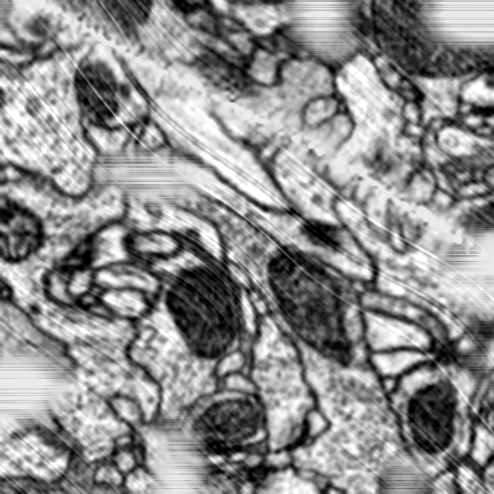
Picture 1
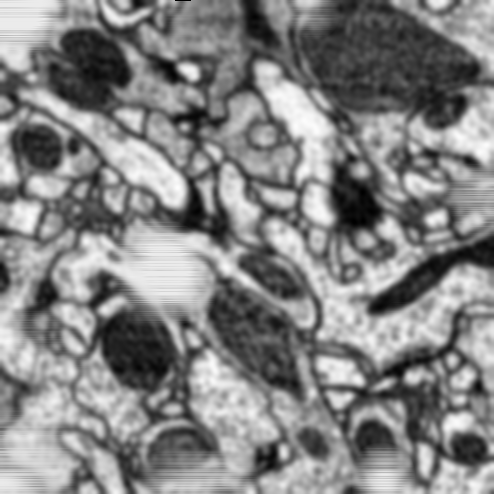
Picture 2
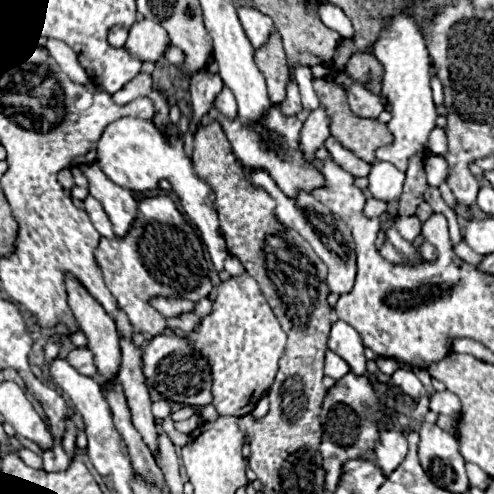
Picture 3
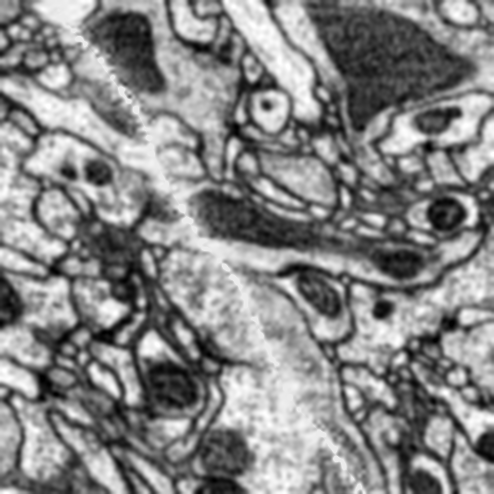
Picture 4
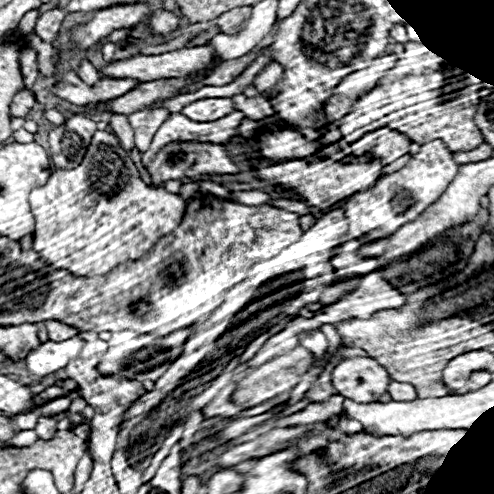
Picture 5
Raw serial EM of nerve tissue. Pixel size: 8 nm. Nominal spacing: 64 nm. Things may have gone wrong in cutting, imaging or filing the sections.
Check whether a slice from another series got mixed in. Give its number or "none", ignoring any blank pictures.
none

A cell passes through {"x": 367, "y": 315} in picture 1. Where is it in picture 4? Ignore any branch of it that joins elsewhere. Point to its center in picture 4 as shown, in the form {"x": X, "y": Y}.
{"x": 377, "y": 390}

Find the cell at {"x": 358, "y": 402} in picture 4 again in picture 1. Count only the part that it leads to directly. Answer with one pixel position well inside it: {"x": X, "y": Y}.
{"x": 394, "y": 364}

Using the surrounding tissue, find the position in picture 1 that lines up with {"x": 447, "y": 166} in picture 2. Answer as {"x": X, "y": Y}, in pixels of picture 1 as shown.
{"x": 489, "y": 124}

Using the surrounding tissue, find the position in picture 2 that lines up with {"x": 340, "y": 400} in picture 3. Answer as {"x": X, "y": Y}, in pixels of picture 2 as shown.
{"x": 362, "y": 429}

